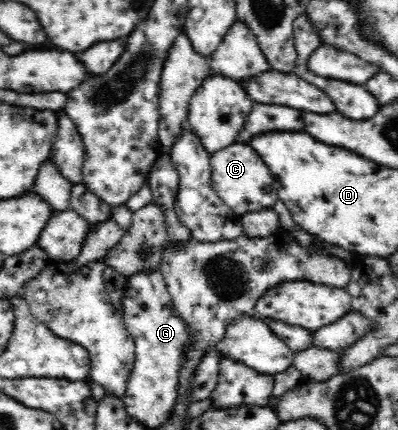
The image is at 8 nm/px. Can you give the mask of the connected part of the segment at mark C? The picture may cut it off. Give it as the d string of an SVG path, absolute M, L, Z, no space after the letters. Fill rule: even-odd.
M248 143L229 145L210 155L211 182L215 192L225 205L230 206L238 216L249 214L264 208L273 208L280 200L275 189L273 173Z

